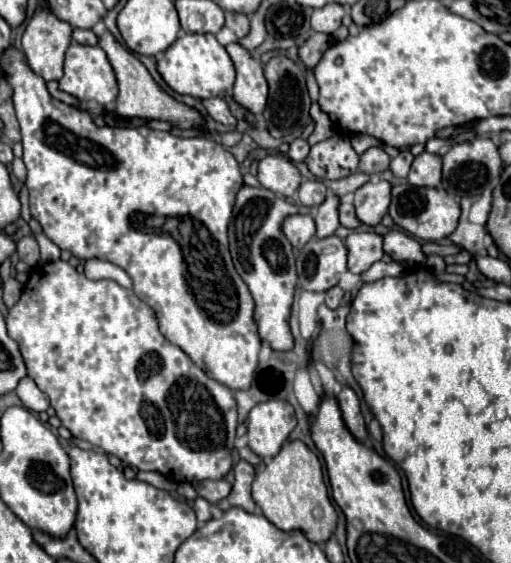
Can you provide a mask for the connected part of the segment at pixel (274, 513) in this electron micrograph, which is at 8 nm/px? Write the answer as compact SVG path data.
M300 440L286 442L266 468L252 482L252 500L262 508L264 516L280 530L300 530L314 544L324 544L332 538L338 522L336 508L328 498L318 456Z

